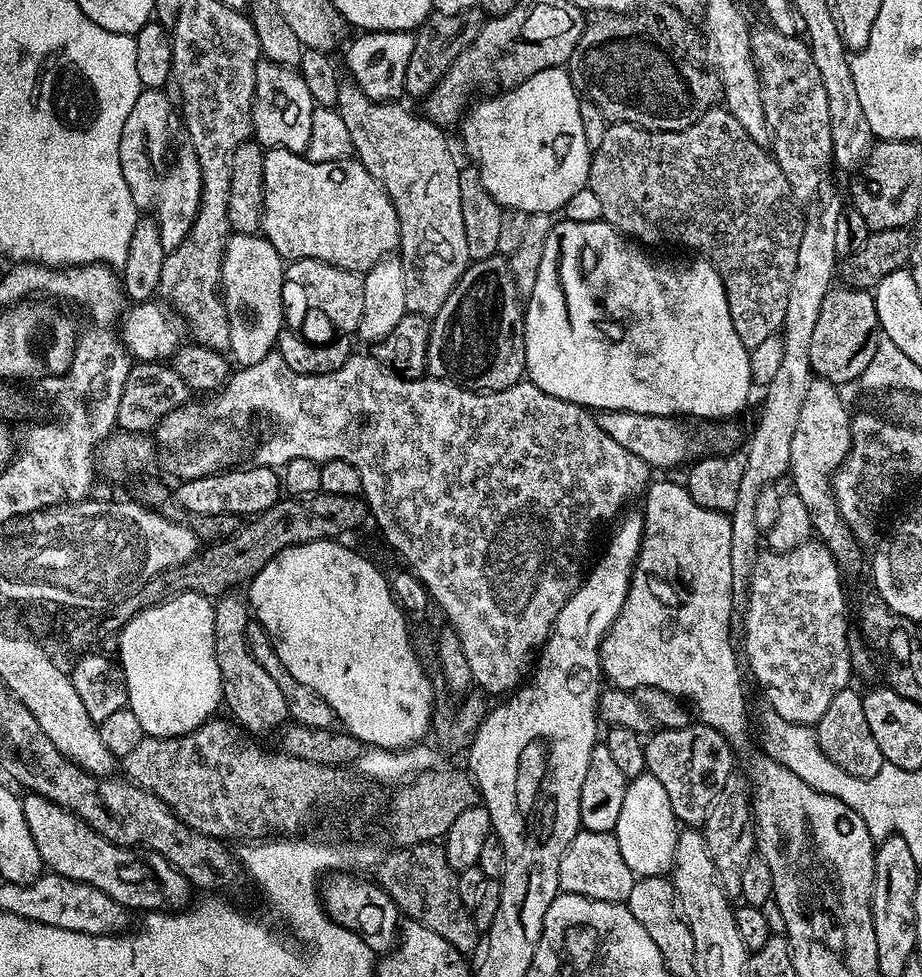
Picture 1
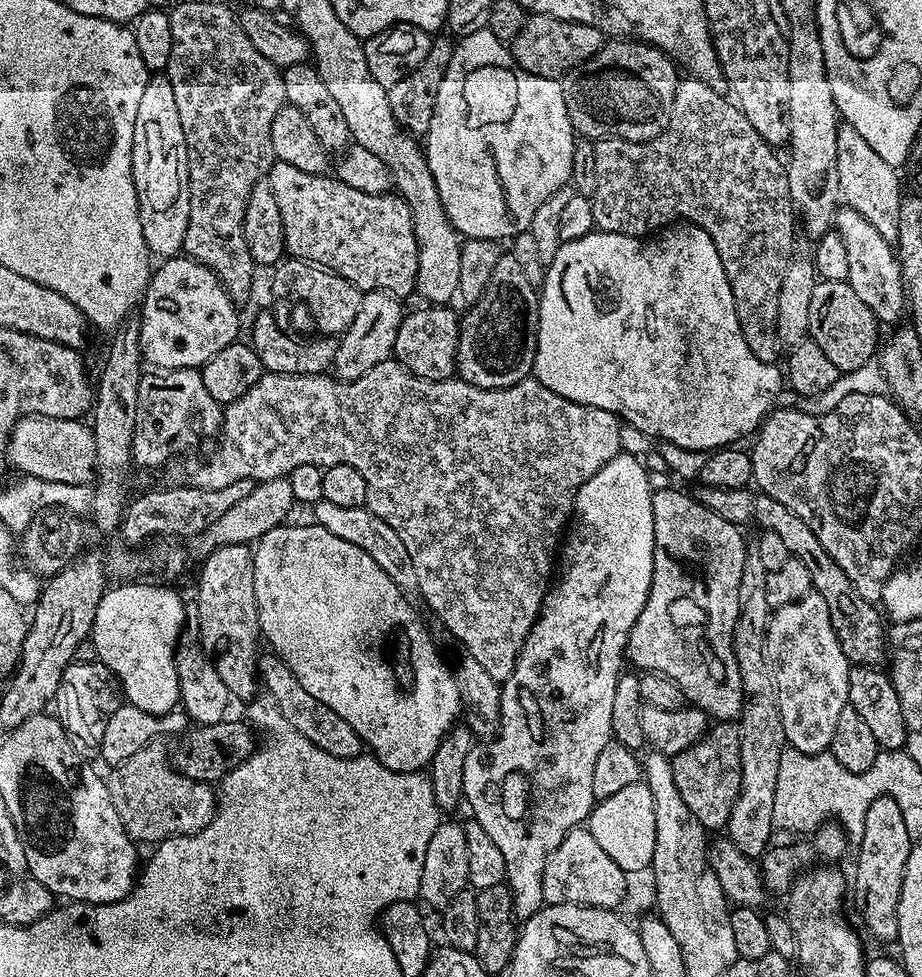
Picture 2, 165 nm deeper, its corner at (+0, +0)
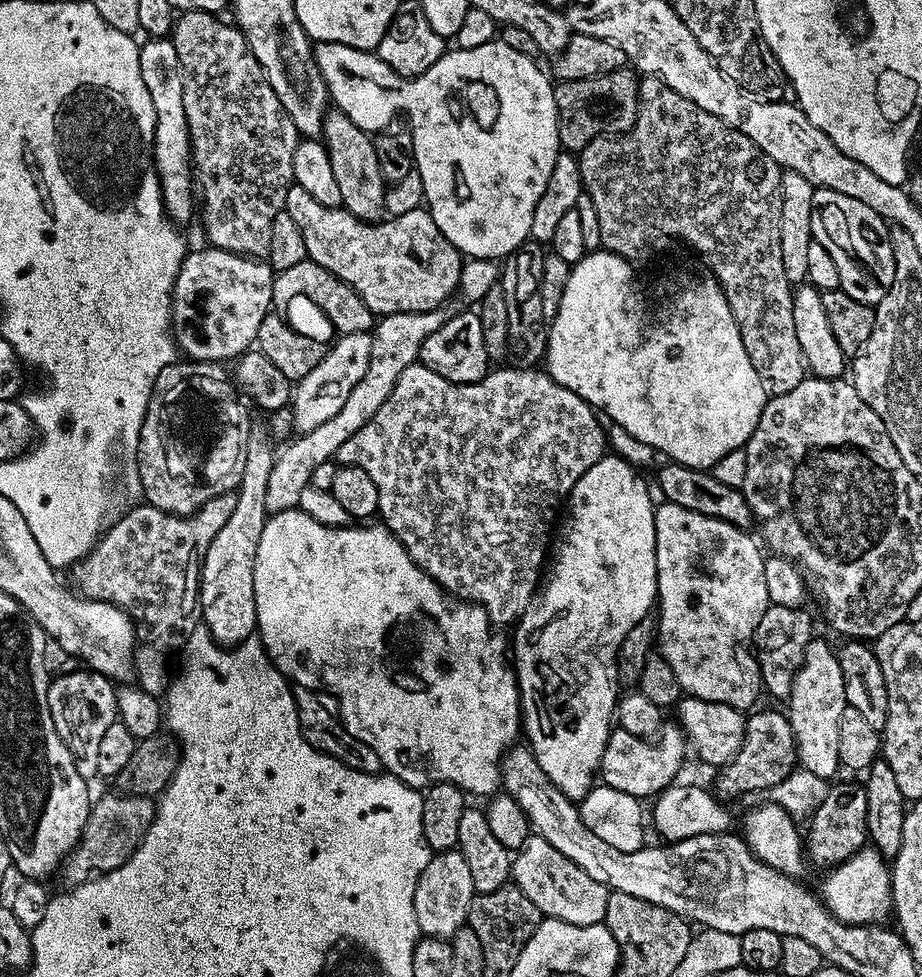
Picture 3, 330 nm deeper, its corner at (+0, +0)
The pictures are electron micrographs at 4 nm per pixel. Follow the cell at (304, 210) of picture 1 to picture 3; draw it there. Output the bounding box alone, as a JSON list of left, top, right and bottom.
[284,183,462,317]

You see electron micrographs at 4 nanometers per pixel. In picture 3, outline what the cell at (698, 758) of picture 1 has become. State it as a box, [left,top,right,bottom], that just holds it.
[714,711,798,797]

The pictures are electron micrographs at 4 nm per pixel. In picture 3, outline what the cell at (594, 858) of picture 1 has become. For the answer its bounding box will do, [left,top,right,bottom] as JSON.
[512,835,609,926]

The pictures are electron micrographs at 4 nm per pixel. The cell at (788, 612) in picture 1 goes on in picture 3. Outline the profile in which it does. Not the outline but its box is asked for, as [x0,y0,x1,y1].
[786,638,846,781]

